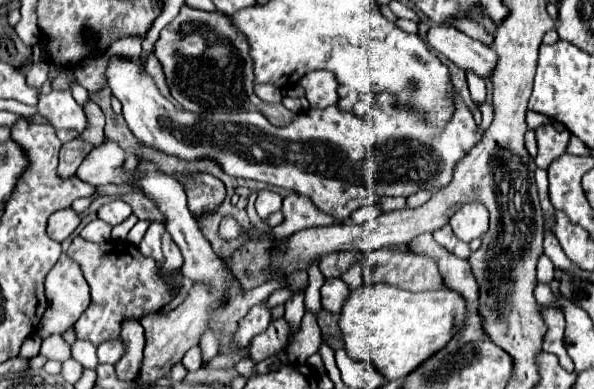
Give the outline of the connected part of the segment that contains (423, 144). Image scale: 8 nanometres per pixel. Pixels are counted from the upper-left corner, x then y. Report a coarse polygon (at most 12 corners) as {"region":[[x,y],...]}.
{"region":[[139,60],[109,88],[141,146],[307,194],[345,220],[439,190],[483,134],[381,92],[273,126],[195,114]]}

